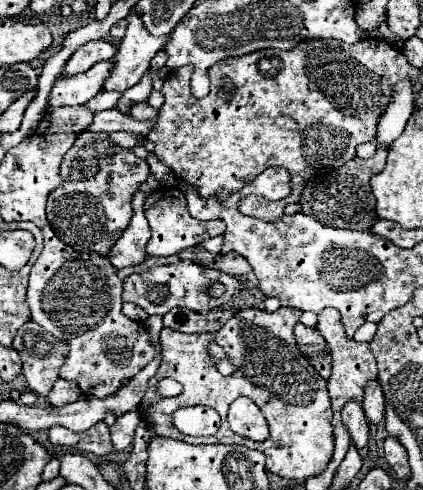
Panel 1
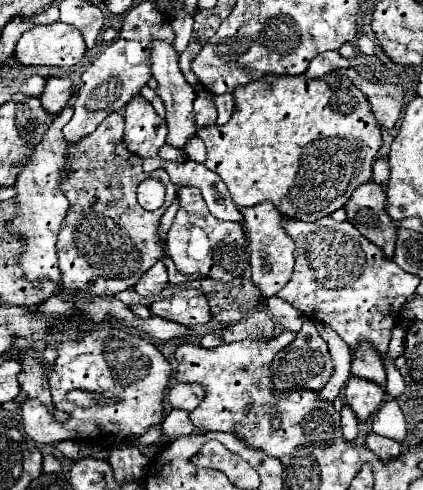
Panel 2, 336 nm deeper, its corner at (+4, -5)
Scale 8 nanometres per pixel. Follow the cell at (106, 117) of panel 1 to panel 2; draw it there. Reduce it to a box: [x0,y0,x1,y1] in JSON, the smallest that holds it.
[194,93,217,127]

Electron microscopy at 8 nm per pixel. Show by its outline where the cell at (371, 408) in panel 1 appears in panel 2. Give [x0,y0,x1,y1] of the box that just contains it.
[352,343,386,389]

